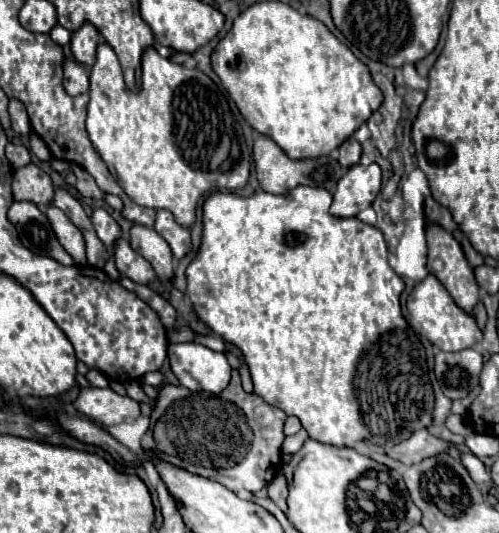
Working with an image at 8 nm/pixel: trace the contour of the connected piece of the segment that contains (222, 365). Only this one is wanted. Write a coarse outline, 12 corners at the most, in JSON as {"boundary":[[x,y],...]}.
{"boundary":[[171,344],[181,386],[221,394],[231,380],[225,354],[203,344]]}

